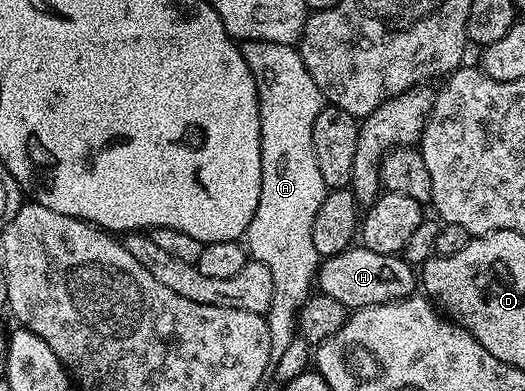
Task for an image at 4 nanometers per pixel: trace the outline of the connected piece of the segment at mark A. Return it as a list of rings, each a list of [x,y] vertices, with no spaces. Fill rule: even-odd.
[[[246,40],[240,52],[254,74],[260,107],[262,138],[262,194],[258,210],[246,233],[251,259],[262,262],[274,278],[274,298],[268,311],[270,365],[275,366],[290,342],[298,336],[300,308],[308,299],[318,276],[322,257],[314,250],[314,214],[322,206],[329,188],[322,182],[318,158],[314,158],[314,118],[326,107],[318,82],[310,78],[299,47],[265,40]]]

